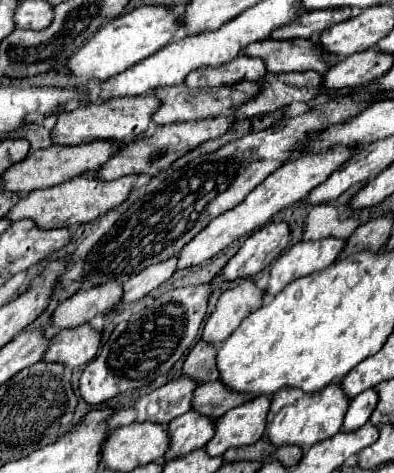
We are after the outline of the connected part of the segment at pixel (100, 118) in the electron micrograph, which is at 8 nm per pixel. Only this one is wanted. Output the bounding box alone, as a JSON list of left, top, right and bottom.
[52,93,160,145]

